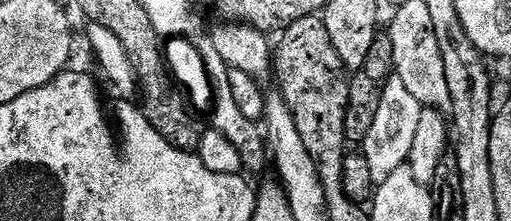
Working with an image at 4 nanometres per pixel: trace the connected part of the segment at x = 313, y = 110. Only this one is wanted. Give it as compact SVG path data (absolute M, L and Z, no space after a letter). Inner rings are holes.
M299 21L286 30L283 39L279 49L277 45L273 53L273 78L279 84L279 93L291 112L291 121L295 124L292 125L293 132L301 137L305 151L315 164L321 179L321 191L328 195L342 194L345 175L343 158L349 145L345 135L351 89L349 74L337 51L333 51L329 31L325 31L323 24Z

